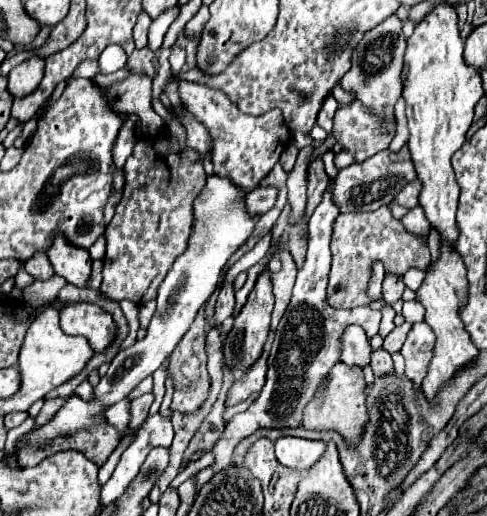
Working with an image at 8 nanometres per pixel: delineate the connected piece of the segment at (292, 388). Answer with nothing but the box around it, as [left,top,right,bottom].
[197,190,381,490]

